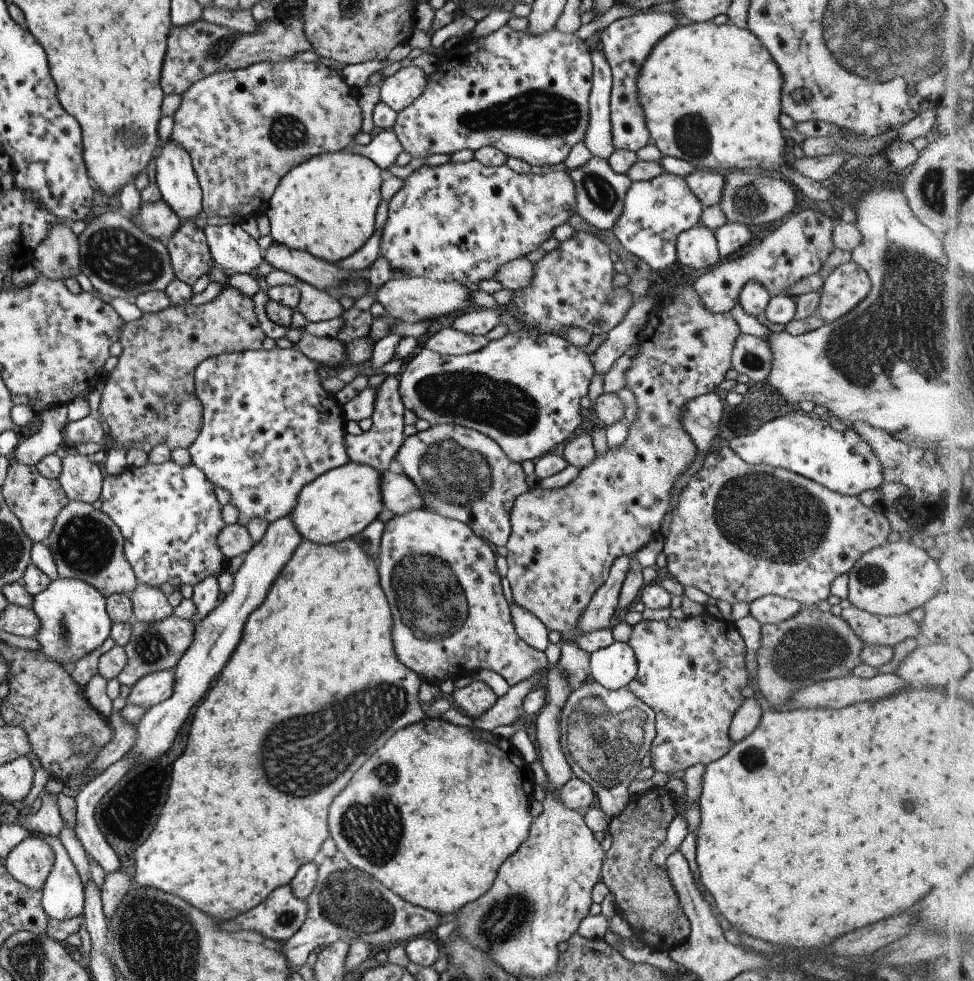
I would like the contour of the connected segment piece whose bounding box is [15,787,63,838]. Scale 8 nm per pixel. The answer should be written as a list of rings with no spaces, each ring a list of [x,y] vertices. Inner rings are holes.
[[[44,787],[41,789],[40,808],[35,814],[20,816],[15,823],[21,828],[37,831],[43,833],[43,836],[53,836],[57,838],[59,830],[61,830],[61,818],[56,805],[56,798],[58,794],[47,792]]]

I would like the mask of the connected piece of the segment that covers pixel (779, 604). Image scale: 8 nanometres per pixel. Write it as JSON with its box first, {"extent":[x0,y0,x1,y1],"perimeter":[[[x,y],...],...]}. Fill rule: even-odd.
{"extent":[748,595,802,626],"perimeter":[[[779,595],[761,596],[748,605],[749,615],[755,618],[760,626],[763,624],[779,624],[779,622],[797,614],[802,607],[799,602],[782,598]]]}

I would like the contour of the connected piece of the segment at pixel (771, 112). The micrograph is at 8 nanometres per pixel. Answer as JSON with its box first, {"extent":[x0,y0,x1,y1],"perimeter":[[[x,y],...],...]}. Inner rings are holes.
{"extent":[636,21,835,201],"perimeter":[[[712,21],[691,23],[672,29],[659,38],[643,62],[636,81],[637,102],[643,112],[651,144],[662,156],[689,162],[695,169],[717,172],[763,168],[791,181],[799,192],[812,201],[826,201],[835,193],[820,183],[807,180],[797,170],[787,168],[783,157],[784,138],[778,122],[783,78],[767,50],[748,29],[727,22],[717,26]]]}

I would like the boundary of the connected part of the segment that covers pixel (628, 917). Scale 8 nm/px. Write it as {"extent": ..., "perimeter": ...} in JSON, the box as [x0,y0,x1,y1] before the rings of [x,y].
{"extent":[600,788,690,953],"perimeter":[[[664,788],[630,796],[621,813],[609,820],[607,833],[611,836],[611,846],[600,870],[601,882],[614,896],[614,912],[630,928],[645,932],[647,946],[665,953],[682,944],[690,932],[665,868],[651,863],[651,854],[665,841],[666,829],[674,818],[673,804],[674,798]]]}

